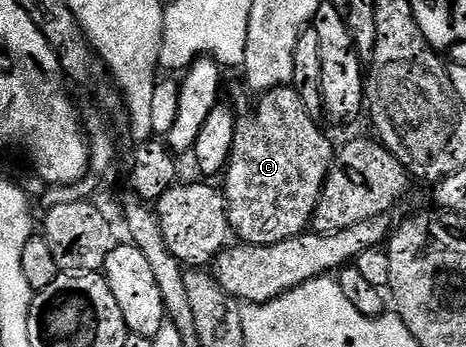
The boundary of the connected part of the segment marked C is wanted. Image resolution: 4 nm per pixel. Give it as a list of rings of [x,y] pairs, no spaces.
[[[293,86],[273,87],[272,90],[265,92],[261,96],[262,99],[258,103],[258,108],[251,113],[247,119],[239,118],[237,120],[237,129],[232,145],[232,153],[230,154],[230,162],[227,163],[224,172],[224,180],[226,179],[226,187],[224,186],[224,194],[226,196],[226,212],[228,213],[228,221],[230,222],[230,230],[236,236],[239,235],[241,242],[246,245],[255,247],[263,247],[264,245],[276,245],[280,241],[288,241],[292,237],[303,234],[311,226],[314,218],[314,210],[320,197],[322,196],[322,186],[326,183],[326,178],[330,172],[330,167],[334,163],[336,147],[330,144],[330,139],[324,132],[318,128],[318,123],[314,120],[315,116],[304,105],[301,94],[295,91]]]

